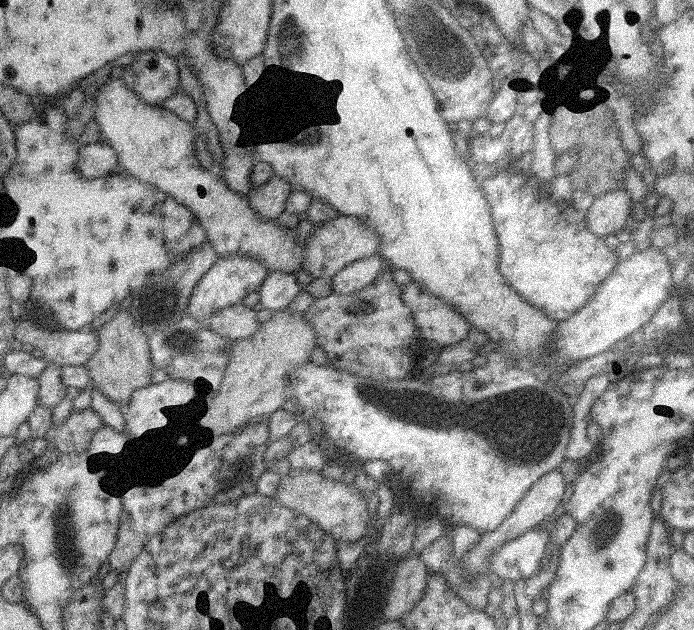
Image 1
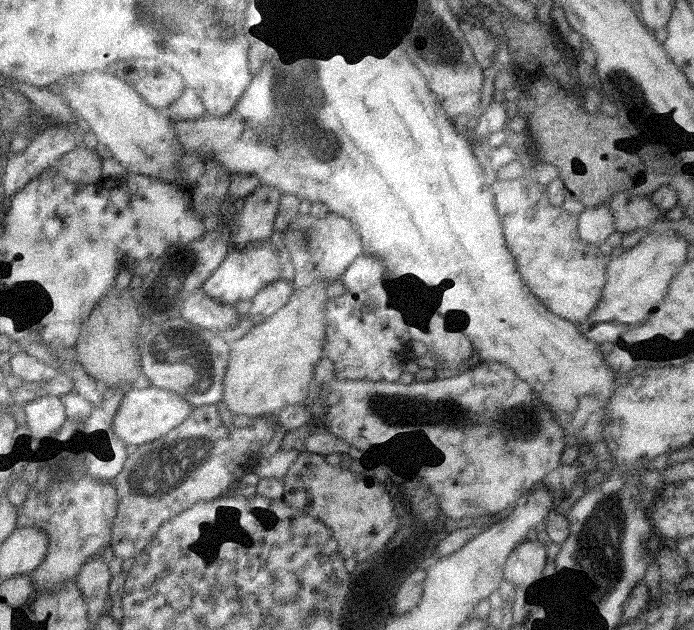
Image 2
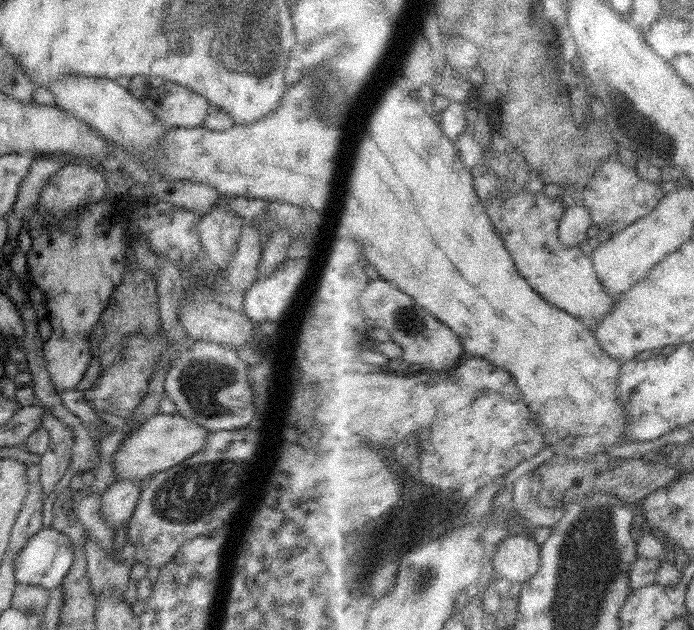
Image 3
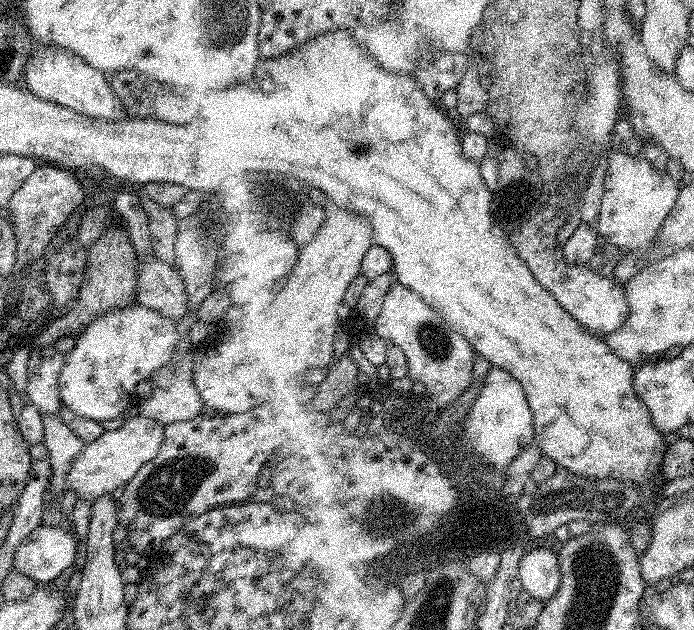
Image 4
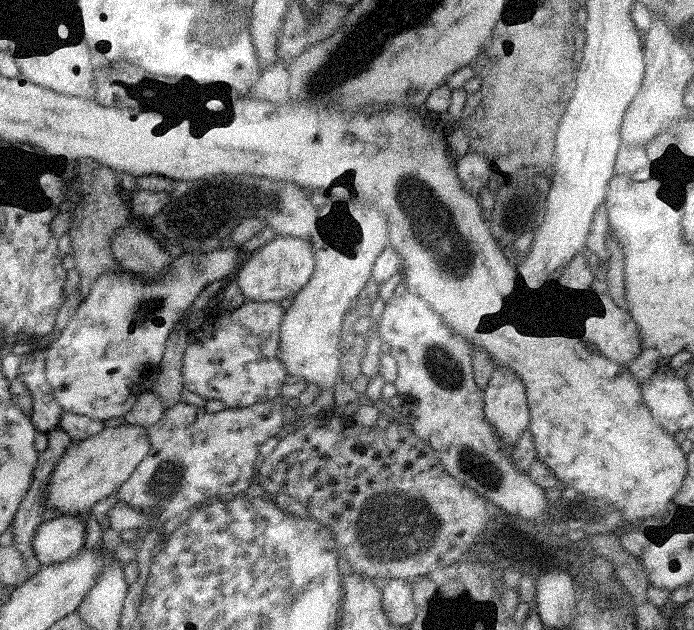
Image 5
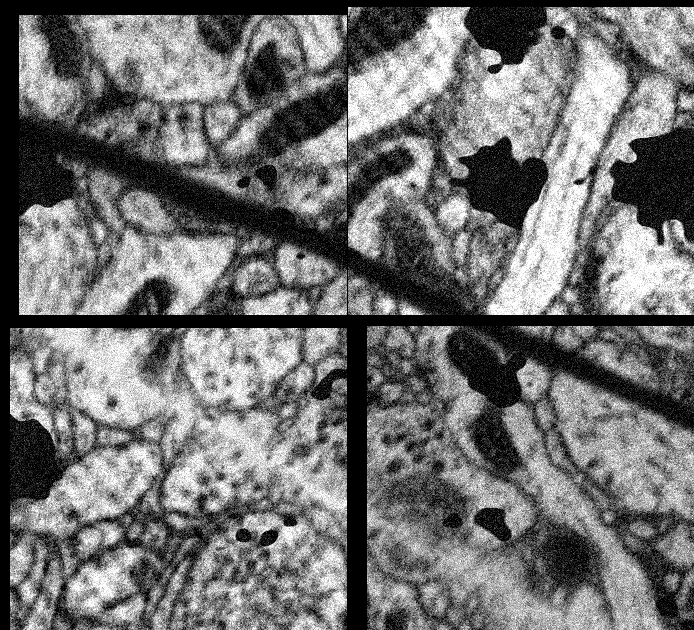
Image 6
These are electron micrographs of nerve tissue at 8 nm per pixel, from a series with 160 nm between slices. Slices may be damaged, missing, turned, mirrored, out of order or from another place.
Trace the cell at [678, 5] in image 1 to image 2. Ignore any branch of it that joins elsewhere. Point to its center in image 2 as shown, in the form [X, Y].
[656, 6]

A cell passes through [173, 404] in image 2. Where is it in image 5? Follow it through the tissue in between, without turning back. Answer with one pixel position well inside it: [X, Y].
[93, 468]

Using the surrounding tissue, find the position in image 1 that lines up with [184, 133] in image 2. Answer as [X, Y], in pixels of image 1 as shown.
[184, 133]

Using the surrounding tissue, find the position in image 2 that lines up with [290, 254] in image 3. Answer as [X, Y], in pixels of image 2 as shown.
[262, 235]

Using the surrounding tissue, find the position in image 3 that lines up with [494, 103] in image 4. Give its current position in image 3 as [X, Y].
[466, 93]

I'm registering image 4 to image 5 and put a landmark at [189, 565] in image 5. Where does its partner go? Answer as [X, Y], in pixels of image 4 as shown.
[192, 575]

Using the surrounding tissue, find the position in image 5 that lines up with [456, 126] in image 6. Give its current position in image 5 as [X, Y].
[470, 105]

